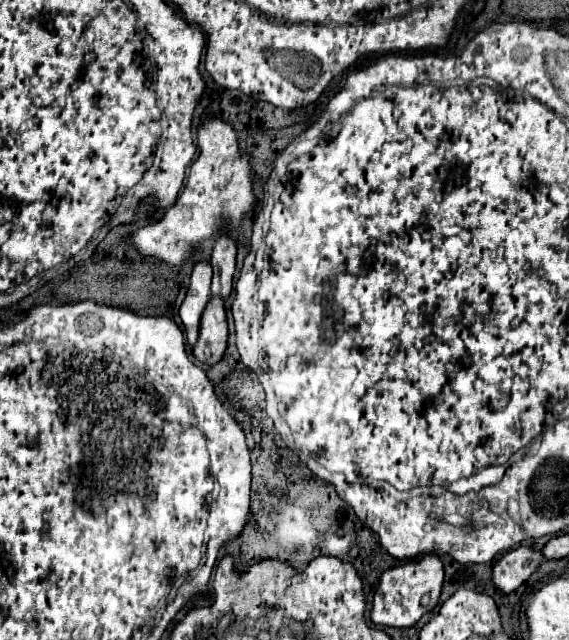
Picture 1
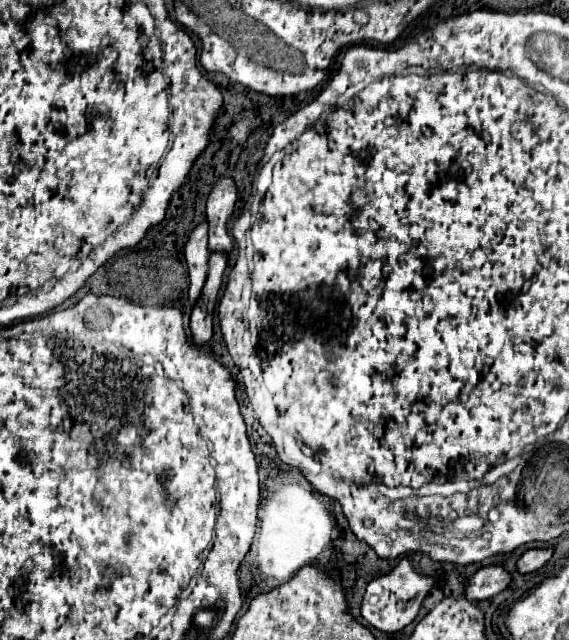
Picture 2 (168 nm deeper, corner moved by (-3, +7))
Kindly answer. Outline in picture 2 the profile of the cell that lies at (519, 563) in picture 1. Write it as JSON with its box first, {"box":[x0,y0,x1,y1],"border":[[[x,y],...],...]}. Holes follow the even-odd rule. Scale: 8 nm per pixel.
{"box":[465,563,511,601],"border":[[[495,563],[495,565],[481,567],[467,581],[465,593],[473,601],[483,601],[483,599],[491,599],[497,593],[501,593],[509,583],[511,583],[511,573],[501,563]]]}

